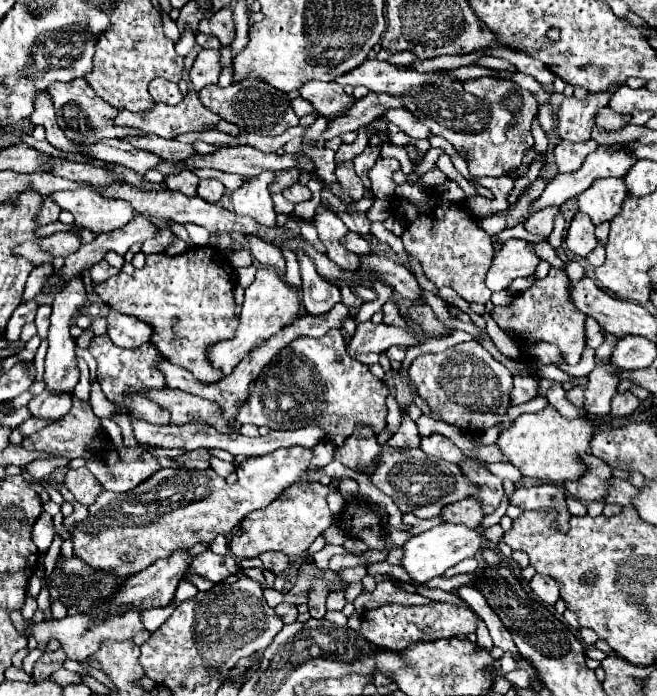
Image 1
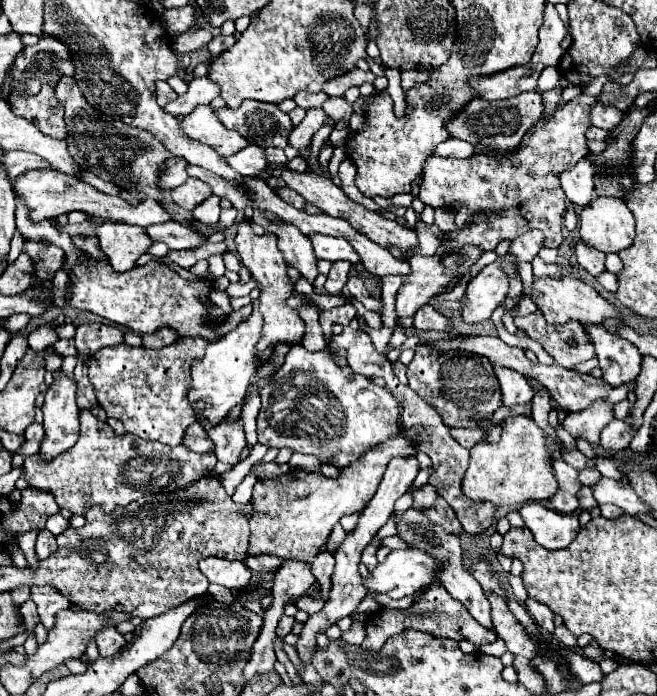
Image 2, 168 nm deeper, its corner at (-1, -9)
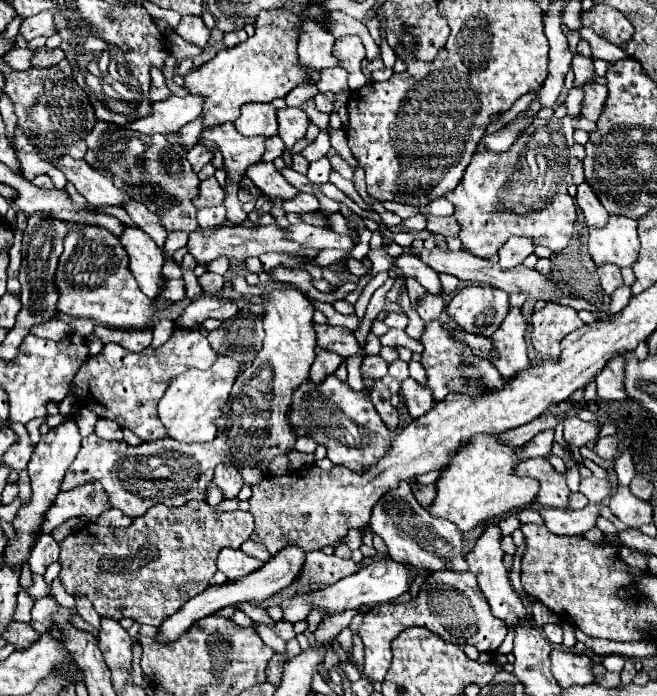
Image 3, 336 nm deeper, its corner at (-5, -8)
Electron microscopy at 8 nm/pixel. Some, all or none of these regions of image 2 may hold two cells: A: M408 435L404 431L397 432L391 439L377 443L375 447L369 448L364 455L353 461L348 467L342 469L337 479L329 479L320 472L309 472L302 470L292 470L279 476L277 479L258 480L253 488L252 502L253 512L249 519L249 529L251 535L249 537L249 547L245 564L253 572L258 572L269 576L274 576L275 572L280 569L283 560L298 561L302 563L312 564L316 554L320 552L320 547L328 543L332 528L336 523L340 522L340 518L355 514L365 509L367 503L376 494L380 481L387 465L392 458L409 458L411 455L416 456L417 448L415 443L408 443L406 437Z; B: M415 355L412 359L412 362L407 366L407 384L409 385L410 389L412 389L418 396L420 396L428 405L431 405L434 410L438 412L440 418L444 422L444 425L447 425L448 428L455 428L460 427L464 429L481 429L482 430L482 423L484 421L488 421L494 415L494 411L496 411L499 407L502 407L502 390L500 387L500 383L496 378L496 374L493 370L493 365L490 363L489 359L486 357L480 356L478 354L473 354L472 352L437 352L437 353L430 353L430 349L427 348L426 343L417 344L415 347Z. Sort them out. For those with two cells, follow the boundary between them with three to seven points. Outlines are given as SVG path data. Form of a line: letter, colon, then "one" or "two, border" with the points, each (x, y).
A: two, border (247, 556), (267, 553), (282, 560)
B: one

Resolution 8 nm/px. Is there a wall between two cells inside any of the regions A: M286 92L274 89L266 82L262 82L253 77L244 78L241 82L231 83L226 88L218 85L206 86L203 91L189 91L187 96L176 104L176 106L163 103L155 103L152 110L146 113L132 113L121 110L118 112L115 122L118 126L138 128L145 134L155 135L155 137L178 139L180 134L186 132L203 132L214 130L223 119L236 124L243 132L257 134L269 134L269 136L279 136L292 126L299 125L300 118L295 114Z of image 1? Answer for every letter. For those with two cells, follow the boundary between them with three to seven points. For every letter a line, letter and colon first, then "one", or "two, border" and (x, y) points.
A: two, border (198, 93), (200, 101), (222, 118)

